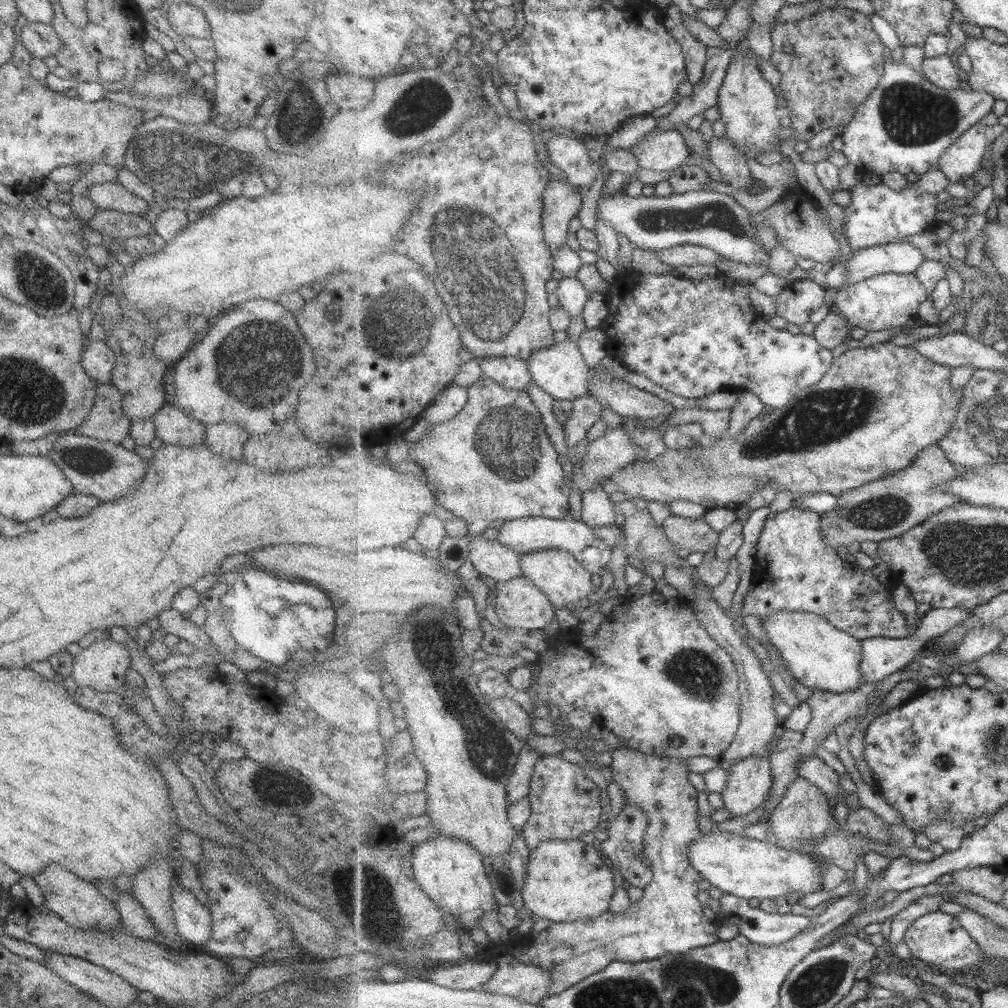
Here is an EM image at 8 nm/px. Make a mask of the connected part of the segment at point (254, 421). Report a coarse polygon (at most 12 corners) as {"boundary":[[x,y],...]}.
{"boundary":[[291,311],[217,315],[173,369],[173,406],[267,434],[315,374]]}

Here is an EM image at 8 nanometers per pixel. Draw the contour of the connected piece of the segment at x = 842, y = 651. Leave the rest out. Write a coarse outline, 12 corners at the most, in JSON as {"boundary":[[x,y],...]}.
{"boundary":[[811,612],[763,618],[811,691],[864,685],[861,640]]}

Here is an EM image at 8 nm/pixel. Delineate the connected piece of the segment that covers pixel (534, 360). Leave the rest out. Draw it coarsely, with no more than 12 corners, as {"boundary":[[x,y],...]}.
{"boundary":[[575,334],[527,361],[534,382],[557,400],[589,392],[592,368]]}

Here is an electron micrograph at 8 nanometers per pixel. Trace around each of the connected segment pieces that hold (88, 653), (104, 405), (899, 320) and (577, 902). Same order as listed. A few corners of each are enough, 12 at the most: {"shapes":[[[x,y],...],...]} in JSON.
{"shapes":[[[101,638],[74,656],[77,687],[123,688],[125,644]],[[95,384],[85,420],[66,434],[120,443],[130,431],[113,384]],[[915,273],[841,289],[833,310],[879,332],[913,322],[929,298]],[[545,840],[523,888],[537,918],[610,912],[618,875],[593,843]]]}

